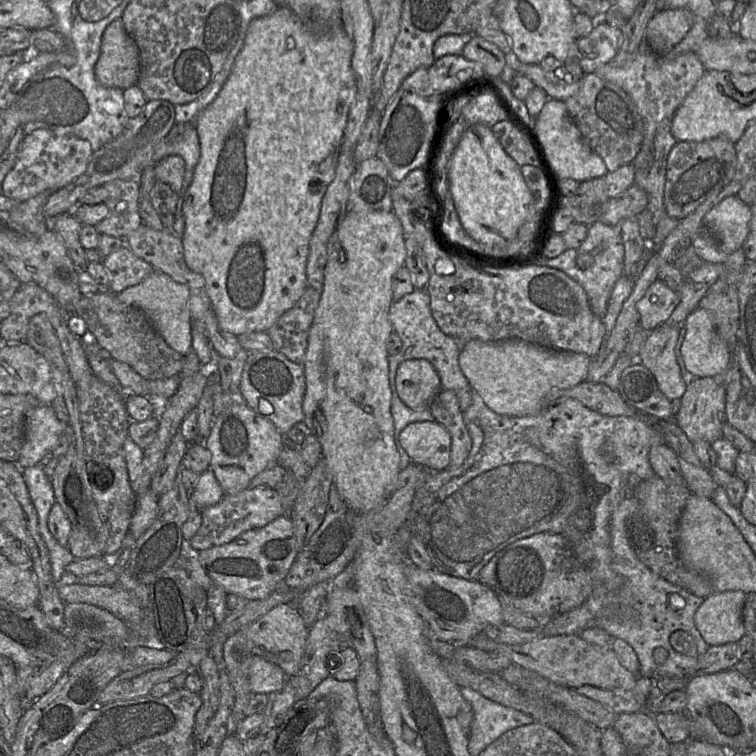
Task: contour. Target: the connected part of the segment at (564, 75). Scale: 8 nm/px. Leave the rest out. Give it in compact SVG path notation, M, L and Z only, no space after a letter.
M554 56L546 57L539 64L508 63L513 65L517 74L524 74L535 87L545 91L549 99L565 101L579 90L580 80L576 80L565 64Z

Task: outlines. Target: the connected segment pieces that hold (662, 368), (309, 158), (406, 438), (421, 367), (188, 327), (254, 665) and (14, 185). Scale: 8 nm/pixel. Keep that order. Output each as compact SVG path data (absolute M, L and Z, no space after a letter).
M665 323L650 332L638 359L654 375L658 388L670 401L679 400L687 389L675 355L675 346L683 325Z
M277 7L269 15L253 19L246 31L243 47L235 58L231 73L217 97L194 120L200 144L200 158L194 169L182 206L185 229L181 237L187 266L205 279L206 292L219 326L236 336L247 332L267 332L301 298L307 286L307 261L310 241L317 225L322 199L333 181L344 138L350 106L356 93L356 78L351 68L353 41L343 26L321 34L310 32L289 8Z
M435 421L414 422L400 433L400 443L413 463L430 472L448 468L451 435Z
M425 359L400 363L396 372L396 390L401 401L415 411L427 410L442 390L439 375Z
M154 270L141 283L131 286L117 294L117 297L121 302L142 310L167 344L184 356L192 350L192 317L189 308L189 296L190 291L187 285L176 282L169 275L157 270Z
M252 655L248 674L250 689L253 694L266 694L281 690L287 675L281 667L258 655Z
M36 129L24 137L16 163L2 182L2 193L17 201L24 201L46 190L57 191L86 171L92 154L88 140L59 135L48 129Z

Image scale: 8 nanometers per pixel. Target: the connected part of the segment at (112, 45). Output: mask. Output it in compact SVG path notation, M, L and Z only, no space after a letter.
M120 17L112 21L104 30L100 57L95 65L95 78L103 86L125 90L137 83L139 75L139 48L134 38L125 30Z

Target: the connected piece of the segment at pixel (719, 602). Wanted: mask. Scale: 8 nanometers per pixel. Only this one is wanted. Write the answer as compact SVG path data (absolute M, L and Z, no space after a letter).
M740 590L715 592L705 597L694 622L709 646L738 642L746 629L742 610L746 594Z

